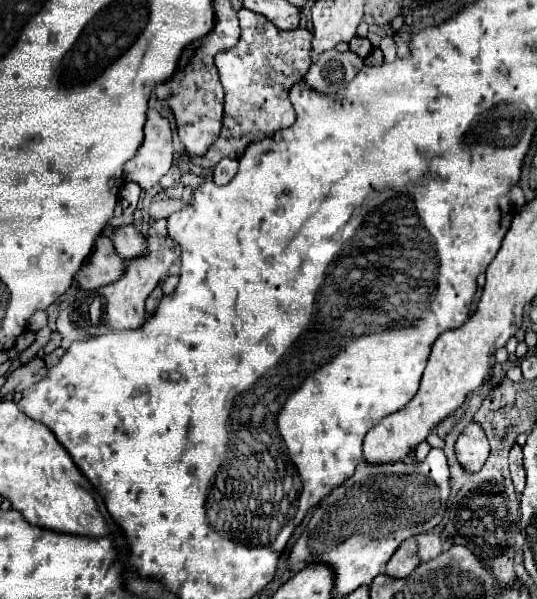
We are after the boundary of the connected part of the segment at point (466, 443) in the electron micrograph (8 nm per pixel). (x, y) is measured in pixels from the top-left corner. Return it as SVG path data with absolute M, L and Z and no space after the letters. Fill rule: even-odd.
M470 423L456 441L456 457L460 465L468 473L476 473L486 463L488 453L490 453L490 447L488 447L484 429L478 423Z

